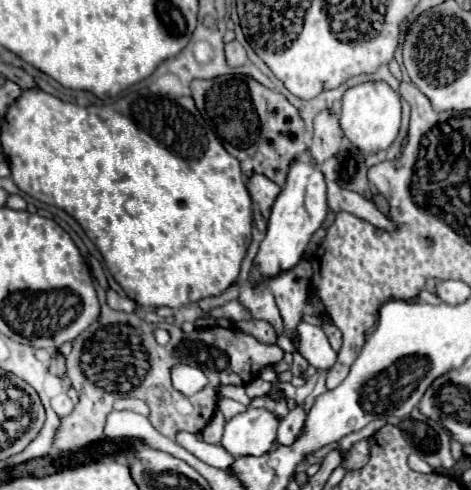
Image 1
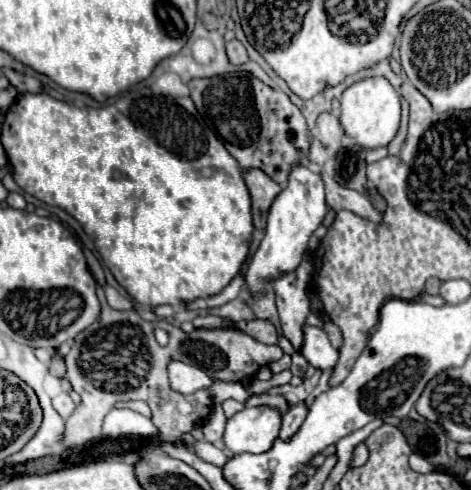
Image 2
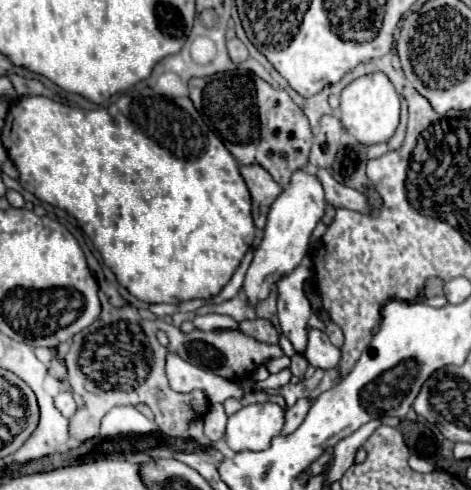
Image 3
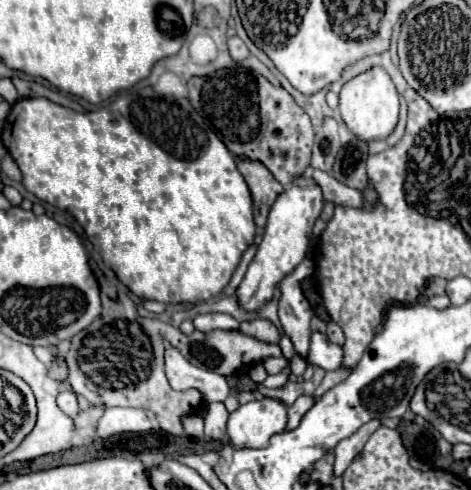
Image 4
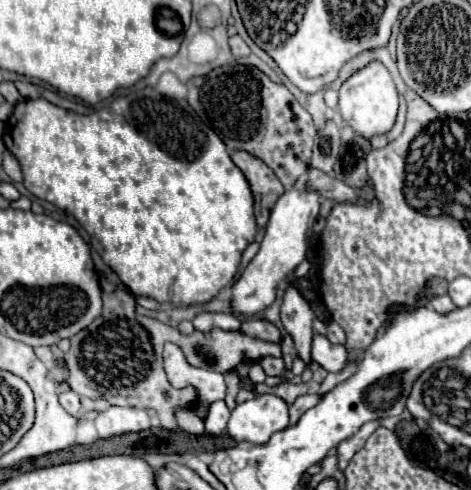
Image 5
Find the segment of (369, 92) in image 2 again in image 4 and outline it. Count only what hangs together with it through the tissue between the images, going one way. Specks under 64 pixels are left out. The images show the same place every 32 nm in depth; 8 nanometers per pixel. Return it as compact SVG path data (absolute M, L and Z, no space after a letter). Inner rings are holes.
M372 68L352 78L348 84L344 84L340 92L342 122L350 128L354 136L358 136L358 140L366 144L372 140L386 140L394 132L398 124L398 110L400 110L400 96L390 76L382 68Z

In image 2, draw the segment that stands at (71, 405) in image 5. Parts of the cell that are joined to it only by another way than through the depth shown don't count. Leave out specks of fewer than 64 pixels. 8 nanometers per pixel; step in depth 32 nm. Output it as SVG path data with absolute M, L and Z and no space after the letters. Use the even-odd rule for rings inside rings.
M58 394L58 396L52 400L52 406L54 406L54 410L56 410L62 418L68 418L68 416L72 414L72 410L74 410L74 402L72 402L72 398L70 398L68 394Z

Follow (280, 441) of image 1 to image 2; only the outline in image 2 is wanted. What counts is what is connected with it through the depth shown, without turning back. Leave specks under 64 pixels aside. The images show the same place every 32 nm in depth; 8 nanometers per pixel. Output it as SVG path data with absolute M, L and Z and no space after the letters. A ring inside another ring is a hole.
M296 404L288 410L288 414L282 418L282 426L280 426L280 440L288 442L296 432L298 428L302 426L302 422L306 420L306 414L308 414L308 408L304 404Z

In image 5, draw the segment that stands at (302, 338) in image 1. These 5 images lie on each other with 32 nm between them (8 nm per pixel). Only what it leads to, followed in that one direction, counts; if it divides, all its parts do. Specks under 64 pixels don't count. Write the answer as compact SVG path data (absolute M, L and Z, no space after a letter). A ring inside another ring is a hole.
M314 334L314 338L312 338L312 362L320 364L328 372L340 372L348 362L346 348L332 344L326 336Z

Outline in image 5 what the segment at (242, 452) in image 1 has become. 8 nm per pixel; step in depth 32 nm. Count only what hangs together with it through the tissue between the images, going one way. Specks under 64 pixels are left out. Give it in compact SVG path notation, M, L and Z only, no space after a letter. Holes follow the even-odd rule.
M272 394L256 396L244 404L238 404L228 420L230 438L240 442L250 442L262 446L270 440L274 432L288 426L288 404Z

